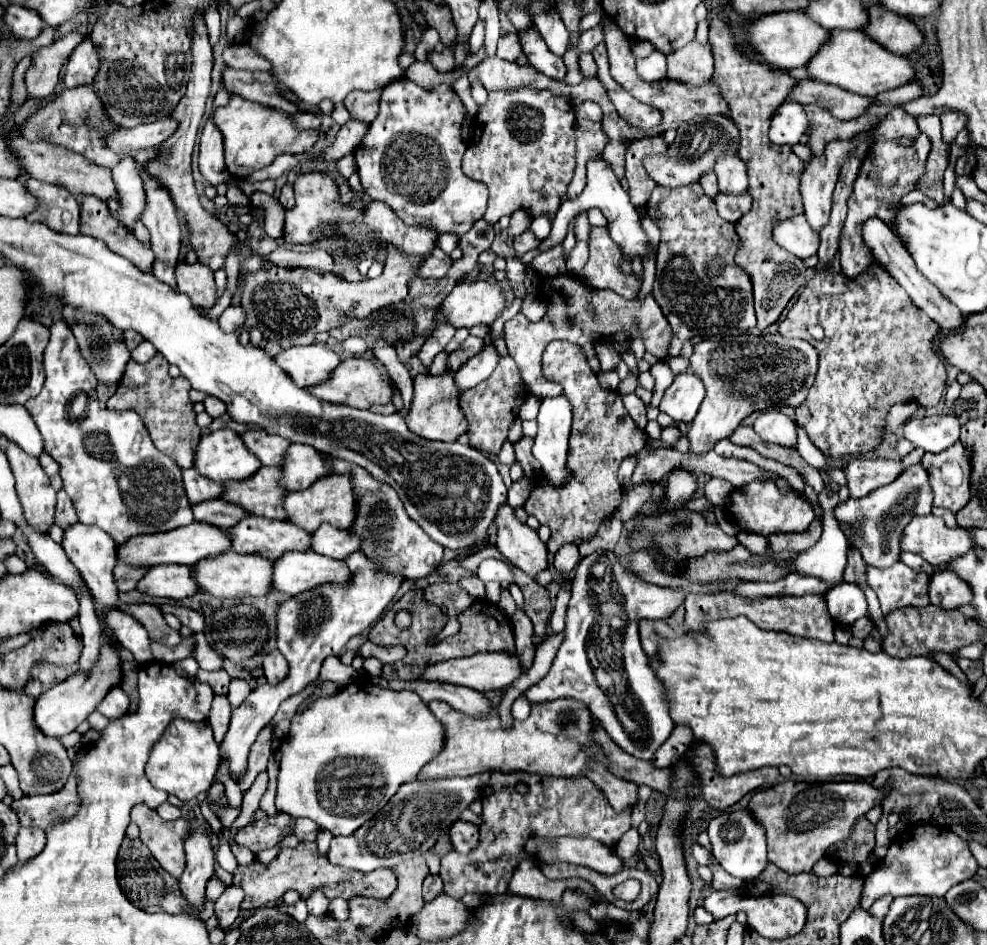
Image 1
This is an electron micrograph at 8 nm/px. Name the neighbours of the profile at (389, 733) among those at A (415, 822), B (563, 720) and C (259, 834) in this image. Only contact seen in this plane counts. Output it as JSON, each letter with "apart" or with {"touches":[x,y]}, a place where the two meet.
{"A":{"touches":[379,811]},"B":{"touches":[444,740]},"C":{"touches":[287,814]}}

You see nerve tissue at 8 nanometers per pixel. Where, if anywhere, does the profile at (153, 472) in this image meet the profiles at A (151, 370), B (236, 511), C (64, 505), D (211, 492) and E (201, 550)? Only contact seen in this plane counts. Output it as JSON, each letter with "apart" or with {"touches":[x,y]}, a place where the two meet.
{"A":{"touches":[150,437]},"B":{"touches":[193,513]},"C":{"touches":[72,503]},"D":{"touches":[184,488]},"E":{"touches":[156,532]}}

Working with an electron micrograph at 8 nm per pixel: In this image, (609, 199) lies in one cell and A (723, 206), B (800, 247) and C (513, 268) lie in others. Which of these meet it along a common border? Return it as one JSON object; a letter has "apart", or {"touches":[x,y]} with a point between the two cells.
{"A":"apart","B":"apart","C":{"touches":[521,261]}}

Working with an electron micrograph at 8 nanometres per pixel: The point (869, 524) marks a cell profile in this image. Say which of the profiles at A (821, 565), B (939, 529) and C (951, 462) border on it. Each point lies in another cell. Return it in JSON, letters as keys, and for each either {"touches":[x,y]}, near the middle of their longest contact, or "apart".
{"A":{"touches":[833,514]},"B":{"touches":[906,526]},"C":{"touches":[928,483]}}

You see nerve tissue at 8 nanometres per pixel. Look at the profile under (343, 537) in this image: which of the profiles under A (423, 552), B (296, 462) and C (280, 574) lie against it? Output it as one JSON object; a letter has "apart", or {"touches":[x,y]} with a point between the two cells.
{"A":{"touches":[359,536]},"B":"apart","C":{"touches":[325,555]}}

